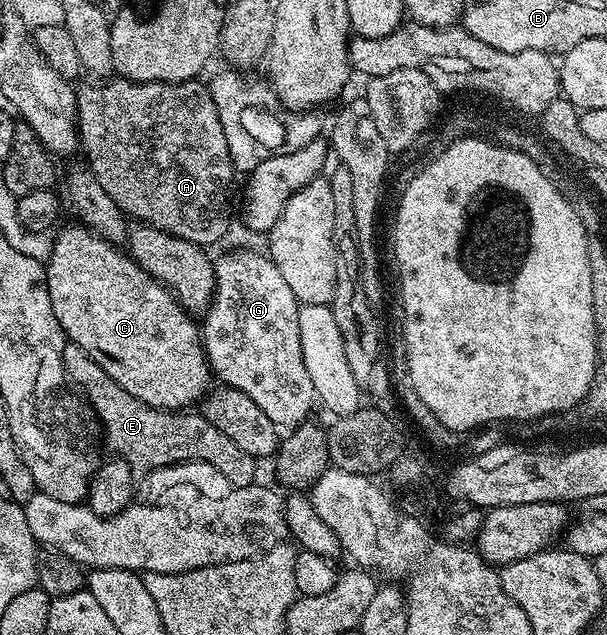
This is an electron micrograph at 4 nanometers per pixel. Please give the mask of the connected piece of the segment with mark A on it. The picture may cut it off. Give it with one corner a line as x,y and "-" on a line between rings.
114,76
102,80
97,85
80,86
77,89
77,128
83,149
89,152
88,166
92,169
95,179
103,186
103,191
115,199
126,218
137,223
155,227
164,233
175,235
179,239
187,239
202,247
210,247
216,241
224,242
231,228
229,222
229,196
233,193
233,169
235,163
227,147
227,135
223,135
223,123
219,123
219,111
215,111
215,99
211,99
211,91
204,80
194,79
179,83
159,83
158,81
128,81
126,77

